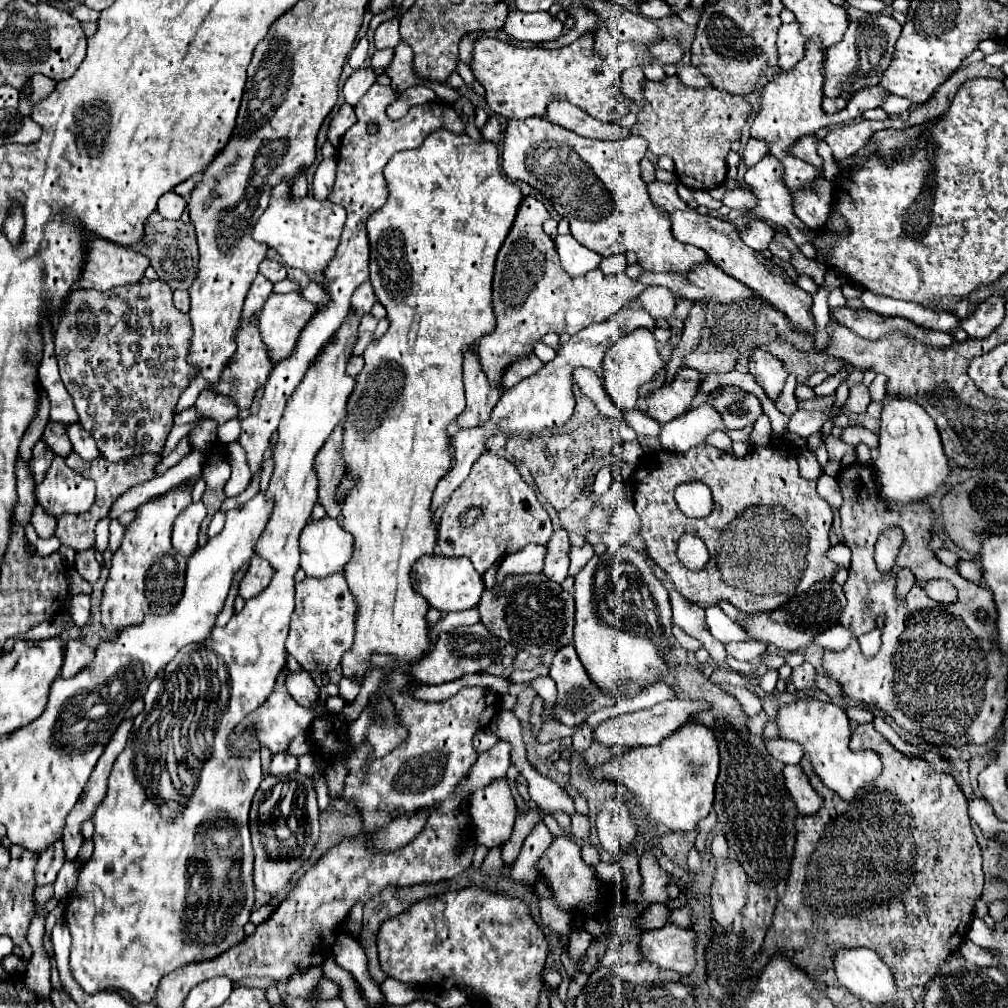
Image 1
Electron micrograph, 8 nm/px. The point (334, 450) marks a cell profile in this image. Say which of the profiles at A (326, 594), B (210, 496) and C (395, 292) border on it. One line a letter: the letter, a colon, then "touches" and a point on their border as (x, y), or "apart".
A: apart
B: apart
C: touches (340, 450)

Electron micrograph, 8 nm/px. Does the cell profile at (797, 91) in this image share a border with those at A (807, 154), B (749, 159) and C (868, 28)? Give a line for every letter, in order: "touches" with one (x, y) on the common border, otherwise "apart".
A: touches (801, 158)
B: touches (763, 141)
C: touches (821, 74)

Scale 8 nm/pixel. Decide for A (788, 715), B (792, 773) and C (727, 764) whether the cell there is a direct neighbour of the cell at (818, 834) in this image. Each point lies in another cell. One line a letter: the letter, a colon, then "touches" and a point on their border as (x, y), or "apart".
A: touches (851, 750)
B: touches (816, 792)
C: touches (793, 852)

